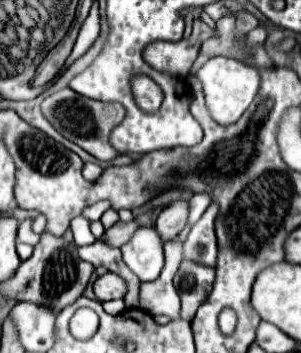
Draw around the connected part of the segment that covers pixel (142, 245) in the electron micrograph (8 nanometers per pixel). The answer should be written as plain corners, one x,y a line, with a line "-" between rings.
138,227
128,243
120,247
124,263
140,281
154,281
164,267
162,239
154,227

